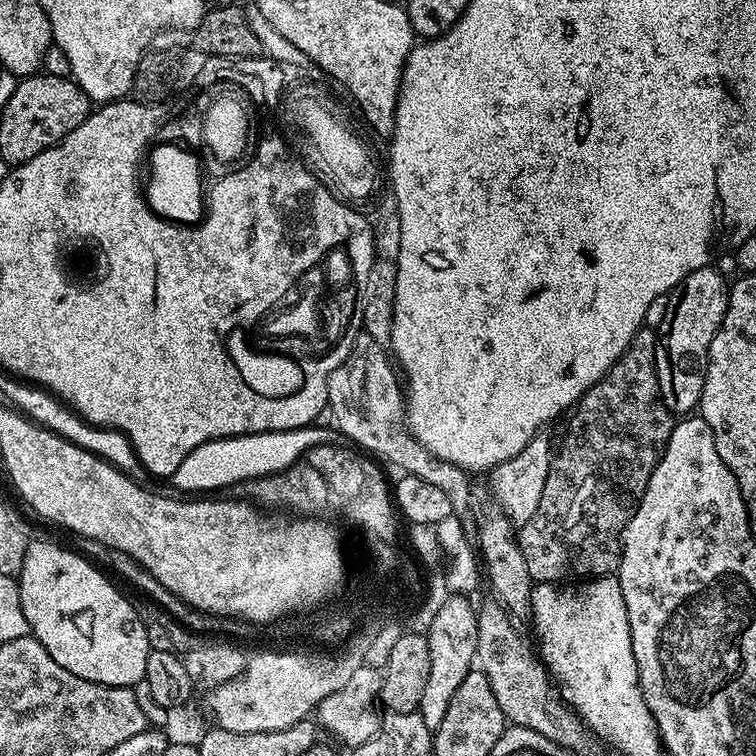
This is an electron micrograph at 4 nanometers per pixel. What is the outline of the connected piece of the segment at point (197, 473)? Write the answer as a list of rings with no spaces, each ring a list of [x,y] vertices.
[[[308,425],[292,431],[259,432],[256,435],[231,436],[229,439],[207,440],[197,450],[182,460],[170,482],[184,494],[198,494],[200,490],[216,490],[232,484],[242,484],[245,480],[278,473],[291,467],[303,453],[312,447],[335,443],[338,434],[333,427]]]

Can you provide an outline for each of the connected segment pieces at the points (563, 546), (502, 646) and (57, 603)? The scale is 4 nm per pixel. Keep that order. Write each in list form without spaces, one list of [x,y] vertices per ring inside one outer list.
[[[651,327],[639,328],[626,350],[610,366],[610,370],[602,379],[584,394],[580,403],[567,417],[568,433],[564,441],[559,441],[558,451],[553,455],[550,462],[550,474],[546,474],[546,486],[542,486],[542,498],[538,502],[538,510],[534,510],[534,518],[527,520],[519,529],[518,539],[522,558],[526,558],[526,568],[530,570],[533,581],[536,582],[564,582],[569,578],[595,578],[597,576],[613,575],[620,567],[620,539],[624,533],[626,522],[635,514],[640,504],[642,494],[646,494],[646,486],[650,482],[650,474],[654,474],[654,466],[662,458],[666,450],[666,442],[670,442],[672,425],[674,423],[673,413],[660,400],[660,387],[658,386],[658,374],[656,373],[656,337],[657,333]]]
[[[491,603],[484,609],[480,608],[477,615],[476,660],[479,671],[484,672],[490,682],[490,690],[494,690],[494,698],[505,721],[517,728],[535,730],[574,754],[586,751],[588,740],[580,729],[582,724],[576,712],[565,706],[537,657],[532,657],[527,642],[512,625],[513,617],[499,603]]]
[[[36,538],[25,552],[18,583],[22,614],[26,614],[26,622],[30,622],[30,635],[44,647],[50,658],[54,658],[54,662],[58,662],[58,666],[66,666],[66,670],[78,674],[78,678],[115,688],[132,688],[143,681],[150,649],[136,604],[128,601],[90,561],[60,544]]]

